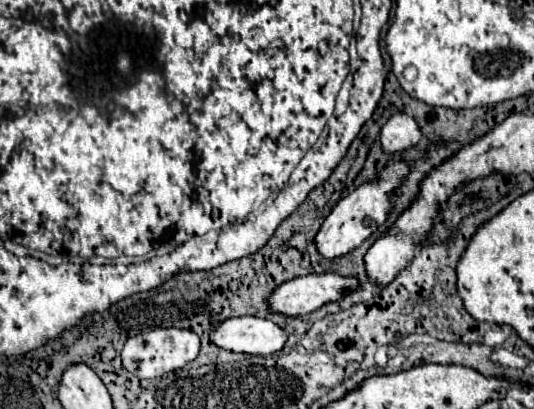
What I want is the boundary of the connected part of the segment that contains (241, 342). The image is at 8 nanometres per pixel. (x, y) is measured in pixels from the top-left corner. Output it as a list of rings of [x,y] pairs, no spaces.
[[[232,317],[210,329],[210,341],[226,351],[268,355],[284,347],[286,333],[268,319]]]

